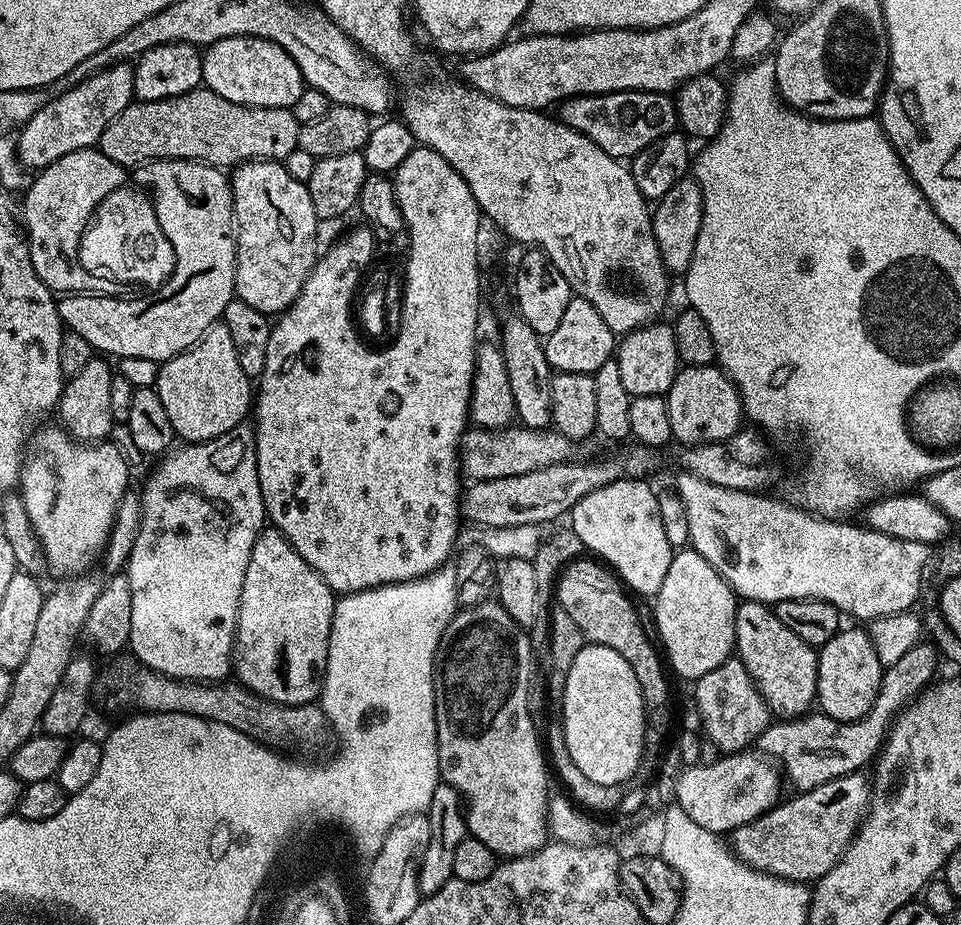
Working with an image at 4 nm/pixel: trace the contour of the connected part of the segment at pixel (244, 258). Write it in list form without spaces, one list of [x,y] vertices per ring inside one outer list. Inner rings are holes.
[[[250,160],[247,164],[237,164],[231,173],[230,183],[232,186],[232,214],[236,234],[236,296],[242,302],[250,302],[250,306],[254,306],[254,310],[259,312],[283,314],[287,312],[289,306],[298,298],[306,278],[312,273],[312,267],[315,266],[318,259],[318,251],[316,252],[316,227],[318,227],[318,221],[314,214],[314,202],[310,202],[308,185],[297,178],[292,178],[287,173],[283,163],[274,160]]]

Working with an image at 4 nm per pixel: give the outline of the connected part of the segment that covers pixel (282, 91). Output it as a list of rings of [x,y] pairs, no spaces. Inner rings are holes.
[[[257,36],[222,38],[207,45],[202,55],[203,87],[222,94],[226,102],[259,108],[292,108],[306,87],[294,58],[282,46]]]

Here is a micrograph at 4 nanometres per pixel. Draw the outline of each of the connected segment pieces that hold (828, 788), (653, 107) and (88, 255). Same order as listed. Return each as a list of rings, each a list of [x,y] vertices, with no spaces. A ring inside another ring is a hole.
[[[863,771],[851,772],[845,776],[834,778],[830,782],[822,782],[822,786],[814,786],[809,792],[797,791],[793,800],[783,802],[763,812],[754,822],[746,822],[730,833],[730,847],[737,858],[754,870],[777,876],[783,880],[797,882],[815,882],[821,880],[834,867],[848,849],[852,839],[856,837],[856,829],[860,827],[868,810],[868,801],[872,798],[870,780]]]
[[[603,92],[597,96],[569,96],[559,105],[558,118],[621,162],[637,156],[650,146],[650,142],[658,142],[658,138],[669,136],[678,128],[676,101],[666,92]]]
[[[125,186],[112,191],[96,207],[80,239],[79,262],[88,273],[98,278],[106,278],[107,281],[114,281],[118,286],[138,284],[150,286],[149,289],[155,290],[172,276],[176,265],[176,255],[169,238],[162,230],[161,223],[158,222],[156,208],[149,195],[139,189],[130,188],[130,186]]]

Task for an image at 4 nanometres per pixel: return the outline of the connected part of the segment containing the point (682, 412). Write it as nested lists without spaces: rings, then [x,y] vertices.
[[[715,363],[681,367],[666,399],[670,410],[670,430],[677,441],[681,440],[681,445],[717,444],[741,431],[744,405],[740,403],[740,391],[724,369]]]

